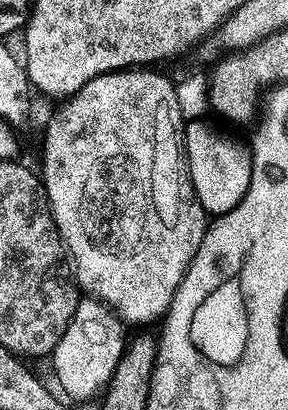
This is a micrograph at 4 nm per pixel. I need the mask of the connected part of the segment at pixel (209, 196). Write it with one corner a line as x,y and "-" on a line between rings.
192,121
188,128
182,131
182,154
186,160
188,178
192,181
192,188
198,201
204,206
209,216
224,215
242,197
246,197
246,189
250,189
252,176
252,153
236,139
215,131
205,121

